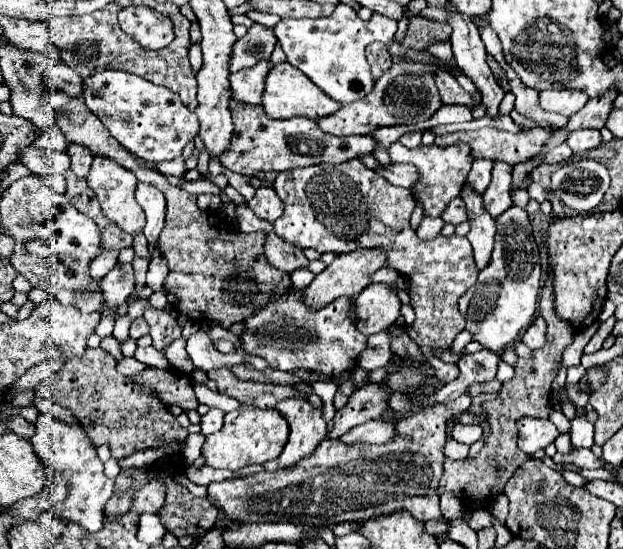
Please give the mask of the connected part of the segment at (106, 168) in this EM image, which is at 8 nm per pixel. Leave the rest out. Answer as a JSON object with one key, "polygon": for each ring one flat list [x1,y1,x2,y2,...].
{"polygon":[[96,155,86,181,88,181,90,189,96,193,98,201,102,205,102,213,110,221,114,221,128,235,140,235,144,231,144,225,146,225,144,211,142,211,142,207,138,205,138,201,134,197,134,189,138,185,138,179,134,177,134,173,130,173,128,169,124,169,122,165,118,165,114,161,108,161,108,159]]}

